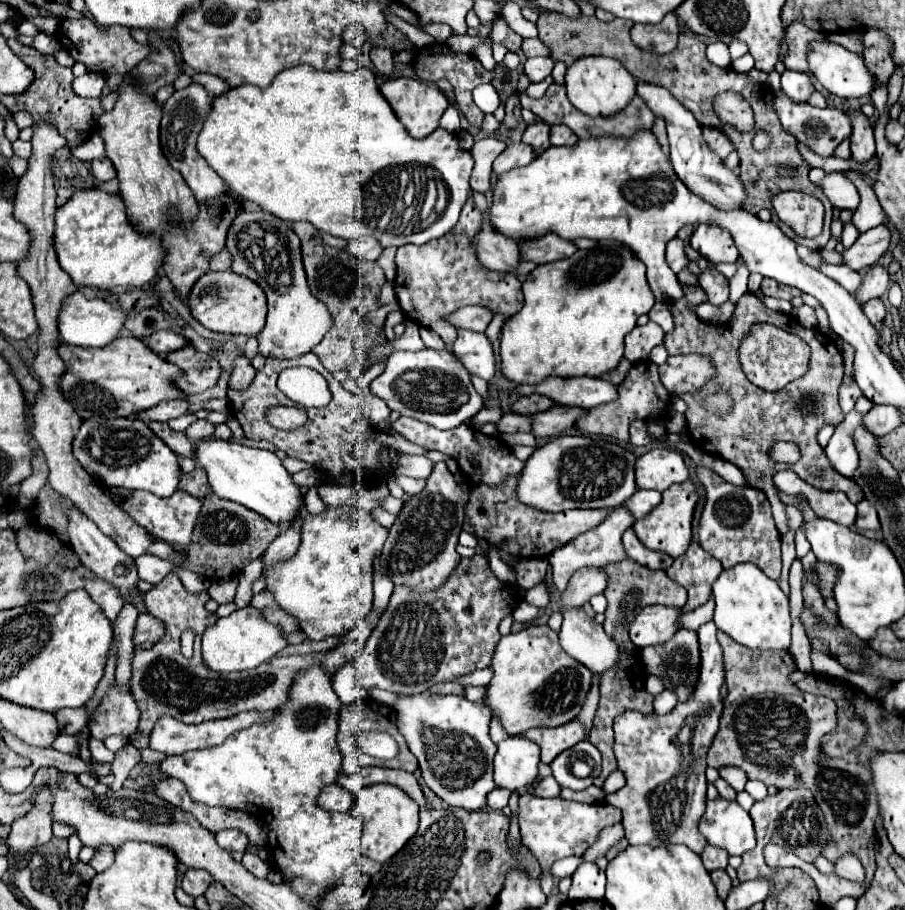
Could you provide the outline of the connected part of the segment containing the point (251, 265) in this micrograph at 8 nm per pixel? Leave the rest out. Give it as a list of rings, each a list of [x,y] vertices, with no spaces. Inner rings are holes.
[[[263,210],[261,212],[241,212],[235,220],[235,224],[231,224],[231,232],[227,234],[227,250],[233,254],[231,270],[235,274],[243,274],[243,276],[251,278],[267,294],[269,314],[267,314],[267,324],[265,324],[263,332],[259,332],[259,336],[257,336],[259,354],[263,358],[297,358],[297,356],[311,352],[323,340],[323,336],[331,328],[333,320],[331,320],[325,304],[309,292],[303,262],[301,262],[301,242],[297,238],[297,234],[291,230],[291,224],[287,224],[285,220],[279,220],[277,216],[271,216],[269,212],[263,212]]]

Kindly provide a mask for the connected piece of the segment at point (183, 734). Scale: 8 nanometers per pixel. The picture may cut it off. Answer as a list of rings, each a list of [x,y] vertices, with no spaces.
[[[247,712],[247,714],[239,714],[239,716],[231,716],[227,720],[211,720],[211,722],[201,722],[201,724],[183,724],[171,716],[161,716],[151,732],[151,748],[159,750],[167,756],[171,754],[185,754],[189,750],[199,750],[199,748],[209,748],[209,746],[217,746],[223,744],[223,740],[227,736],[231,736],[237,730],[249,728],[251,724],[259,724],[259,722],[267,722],[273,716],[273,712]]]

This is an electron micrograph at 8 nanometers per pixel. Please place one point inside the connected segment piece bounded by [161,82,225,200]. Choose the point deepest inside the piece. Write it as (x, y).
(184, 113)

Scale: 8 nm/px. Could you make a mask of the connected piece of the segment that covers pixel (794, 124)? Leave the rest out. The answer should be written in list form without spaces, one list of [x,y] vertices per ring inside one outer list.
[[[777,92],[775,96],[775,110],[779,114],[781,126],[793,134],[799,142],[803,142],[805,146],[809,146],[813,152],[821,154],[821,156],[831,156],[833,150],[851,134],[851,122],[849,116],[841,110],[831,110],[831,108],[813,108],[809,104],[795,104],[793,100],[787,100],[787,96],[783,96],[783,92]]]

